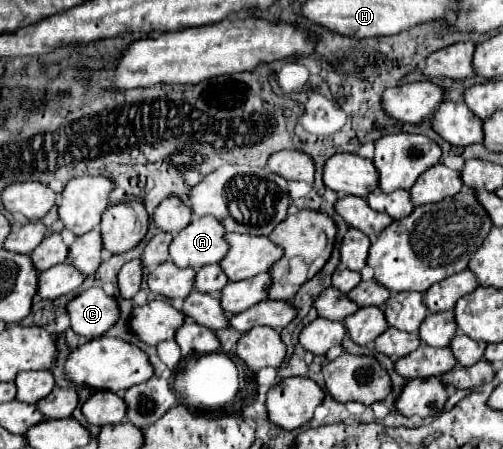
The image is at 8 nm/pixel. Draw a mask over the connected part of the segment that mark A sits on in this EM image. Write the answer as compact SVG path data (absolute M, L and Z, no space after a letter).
M206 215L194 219L186 229L182 229L170 243L170 259L178 267L200 269L208 263L220 263L226 257L228 243L224 241L226 231L218 219Z

